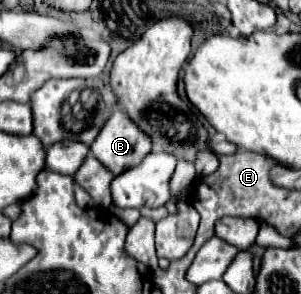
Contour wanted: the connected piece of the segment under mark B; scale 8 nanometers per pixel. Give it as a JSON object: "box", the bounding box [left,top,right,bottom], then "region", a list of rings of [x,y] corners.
{"box":[91,109,151,175],"region":[[[115,109],[109,121],[103,125],[97,141],[91,145],[91,153],[111,169],[113,175],[139,165],[139,161],[151,151],[151,139],[141,131],[123,111]]]}

